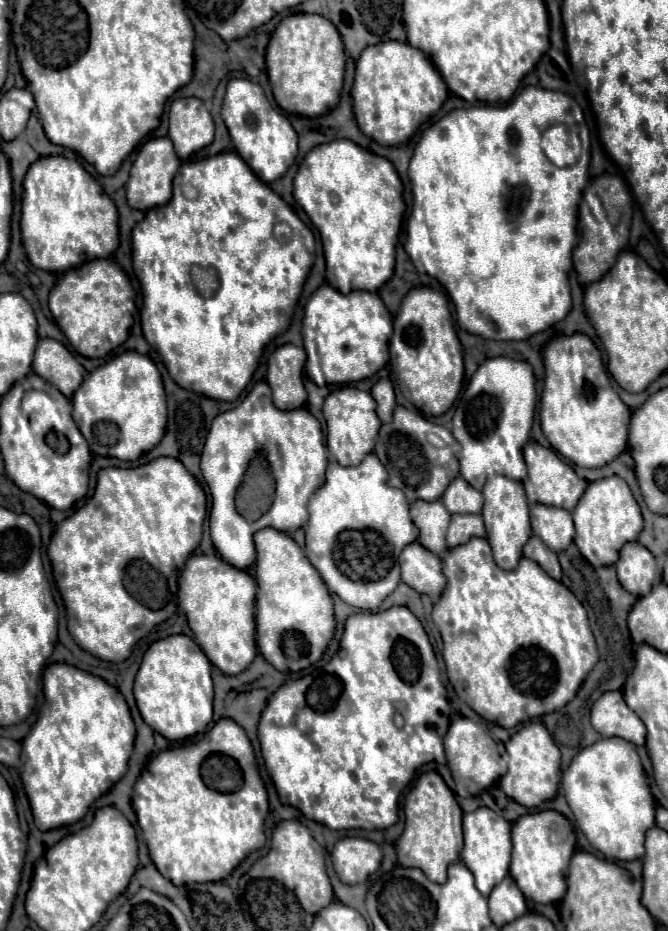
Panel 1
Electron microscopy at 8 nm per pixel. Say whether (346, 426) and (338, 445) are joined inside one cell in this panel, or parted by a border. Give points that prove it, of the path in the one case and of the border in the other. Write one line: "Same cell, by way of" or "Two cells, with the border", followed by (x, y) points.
Same cell, by way of (334, 443)

